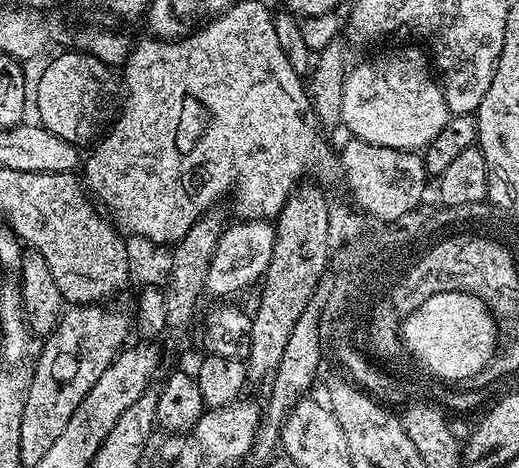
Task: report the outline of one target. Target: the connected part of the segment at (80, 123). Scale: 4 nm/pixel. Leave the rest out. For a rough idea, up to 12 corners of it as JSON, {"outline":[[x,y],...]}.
{"outline":[[77,49],[32,87],[37,122],[68,143],[107,126],[114,75]]}

